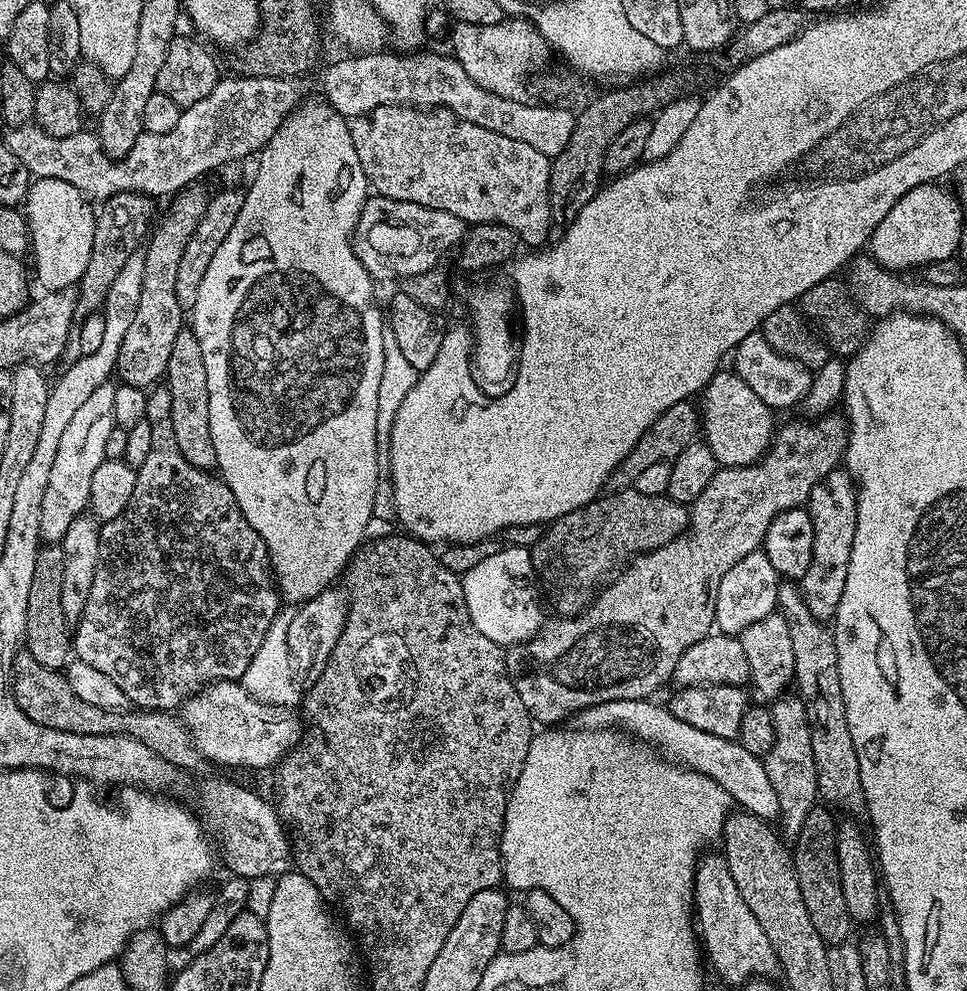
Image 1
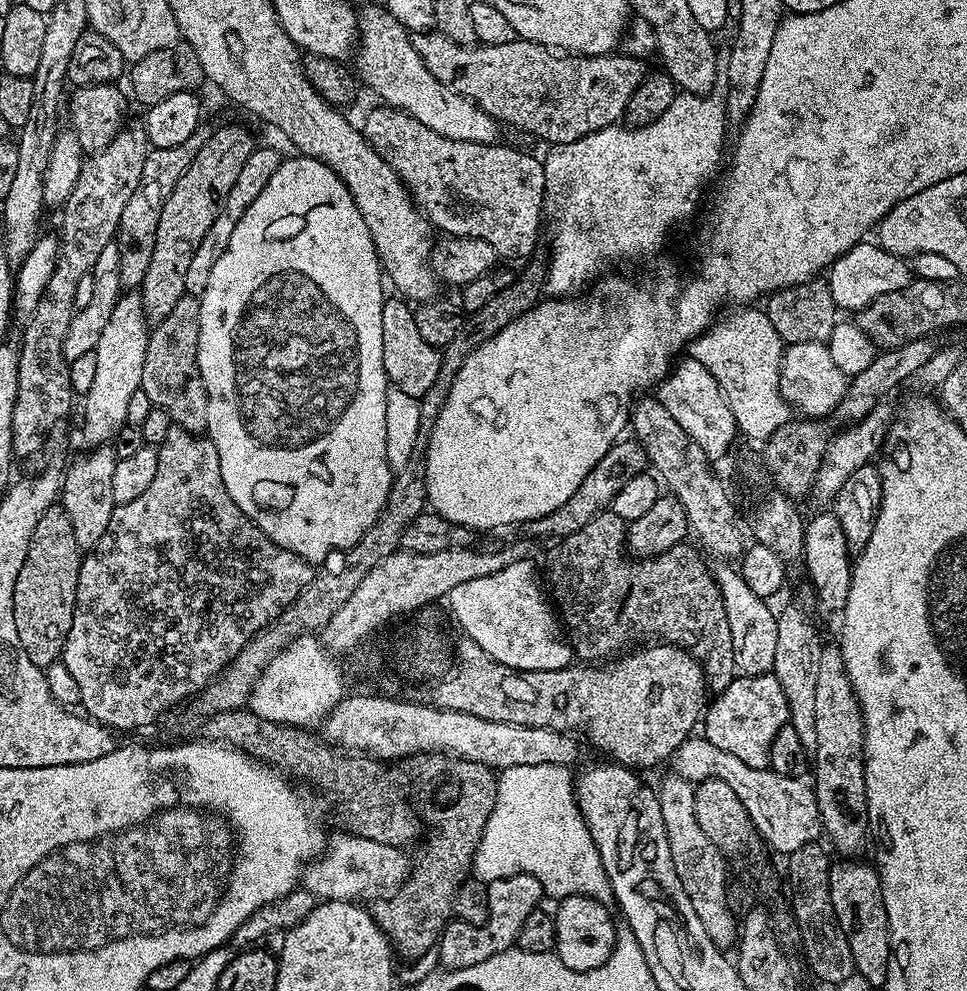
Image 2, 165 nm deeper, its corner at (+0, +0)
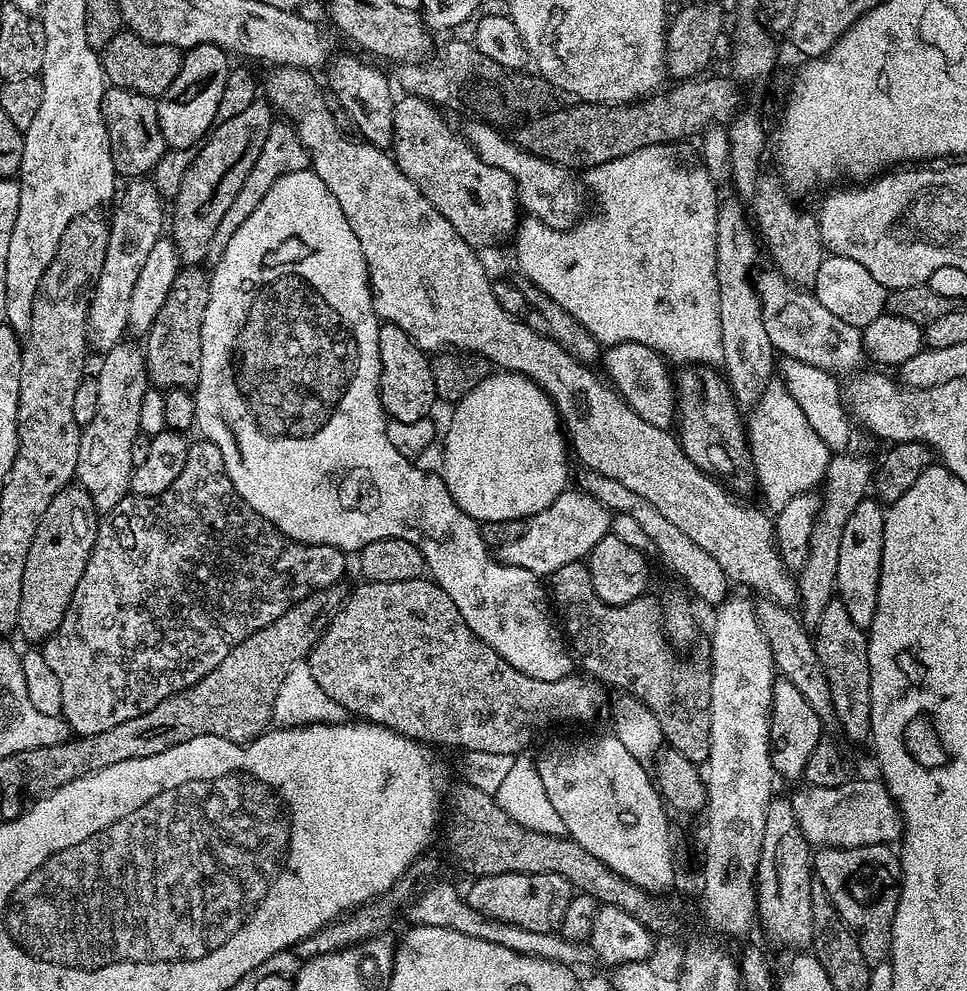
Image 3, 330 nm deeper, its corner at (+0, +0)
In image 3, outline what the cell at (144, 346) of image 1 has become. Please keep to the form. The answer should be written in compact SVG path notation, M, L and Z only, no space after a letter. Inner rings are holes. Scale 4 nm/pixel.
M257 98L246 110L239 111L234 118L229 118L215 125L206 139L199 145L197 157L191 162L186 174L182 175L181 188L170 208L170 239L181 265L196 266L207 257L210 250L210 238L214 238L214 230L218 230L218 222L226 215L226 209L234 197L238 195L242 182L246 182L246 174L254 167L258 154L262 154L262 146L266 146L266 134L270 134L270 126L274 122L274 109L267 99Z

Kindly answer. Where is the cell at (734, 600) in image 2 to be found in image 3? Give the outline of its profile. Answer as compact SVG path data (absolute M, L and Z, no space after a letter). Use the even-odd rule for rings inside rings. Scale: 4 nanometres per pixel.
M588 472L585 477L584 484L582 484L583 491L589 492L598 502L605 504L609 512L634 518L634 522L638 522L638 526L642 526L649 545L653 549L656 547L657 554L664 559L665 566L674 575L681 576L685 586L698 599L705 600L706 603L712 604L711 606L719 606L728 599L730 581L728 575L722 570L722 566L718 566L718 562L714 562L714 558L710 558L710 554L706 554L706 550L702 550L702 546L697 546L689 536L682 534L682 530L678 530L678 526L674 526L674 522L669 522L662 515L662 510L658 510L658 506L646 502L646 498L642 498L642 494L634 494L634 490L626 490L626 486L622 486L622 482L614 482L614 478L599 476L597 472Z

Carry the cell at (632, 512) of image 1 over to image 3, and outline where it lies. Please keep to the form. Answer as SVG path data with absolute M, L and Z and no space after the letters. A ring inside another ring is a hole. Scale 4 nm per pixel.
M575 560L552 573L550 600L562 621L562 628L570 641L571 651L578 657L579 667L581 664L585 668L581 669L601 685L613 684L614 687L621 688L618 689L621 693L633 696L646 705L664 728L667 747L678 750L690 763L697 766L703 765L710 754L710 722L712 721L710 664L707 659L684 660L681 664L676 661L675 654L668 649L669 641L662 627L662 608L656 605L652 594L642 595L634 602L623 604L620 608L610 606L602 598L598 598L598 594L594 592L587 563Z

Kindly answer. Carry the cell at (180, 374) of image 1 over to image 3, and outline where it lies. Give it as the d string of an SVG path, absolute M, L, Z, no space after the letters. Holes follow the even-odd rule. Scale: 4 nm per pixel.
M200 266L181 267L174 278L174 286L158 310L158 318L150 326L143 341L144 362L149 381L161 390L170 388L195 389L198 378L204 374L206 345L202 342L202 322L206 318L206 306L210 302L210 276Z

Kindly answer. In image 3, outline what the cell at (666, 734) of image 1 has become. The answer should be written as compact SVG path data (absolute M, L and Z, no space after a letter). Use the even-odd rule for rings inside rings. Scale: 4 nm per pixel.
M849 778L842 786L838 786L837 788L831 788L830 786L814 786L813 784L800 786L800 789L798 789L796 793L791 793L790 799L794 814L798 818L798 826L802 830L802 834L808 839L809 845L815 846L817 849L857 848L858 846L870 846L871 844L886 844L892 846L901 839L904 830L904 820L900 816L900 807L896 805L896 799L888 793L888 787L876 778L873 778L873 780L856 780L856 778Z

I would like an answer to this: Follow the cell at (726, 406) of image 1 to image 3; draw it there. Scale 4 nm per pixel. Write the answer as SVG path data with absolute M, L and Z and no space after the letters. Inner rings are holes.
M622 342L605 347L602 352L602 365L608 371L607 379L621 398L650 426L671 429L676 414L676 385L674 376L668 373L669 361L650 346L638 342Z

